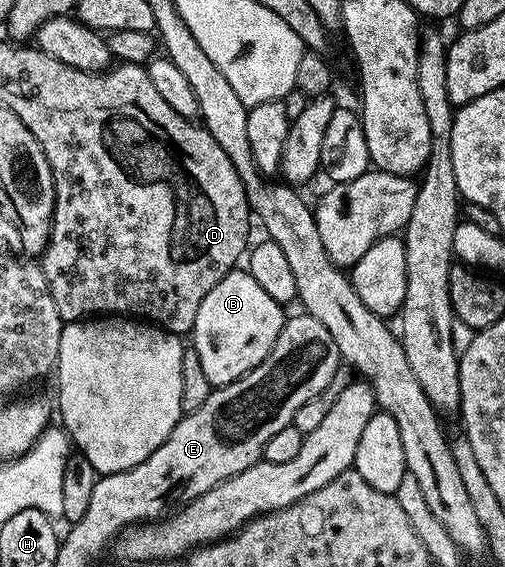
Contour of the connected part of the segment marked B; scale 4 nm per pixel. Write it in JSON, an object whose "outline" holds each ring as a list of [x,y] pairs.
{"outline":[[[249,270],[232,271],[224,278],[220,278],[220,282],[212,286],[212,290],[208,290],[204,302],[200,302],[200,310],[196,310],[192,346],[196,354],[200,354],[200,366],[203,367],[211,386],[236,382],[241,376],[248,374],[256,366],[260,366],[260,362],[264,362],[264,358],[272,350],[280,330],[288,319],[287,313],[282,312],[285,312],[283,305],[278,304],[276,298],[271,298],[265,292],[260,282],[252,278]]]}

